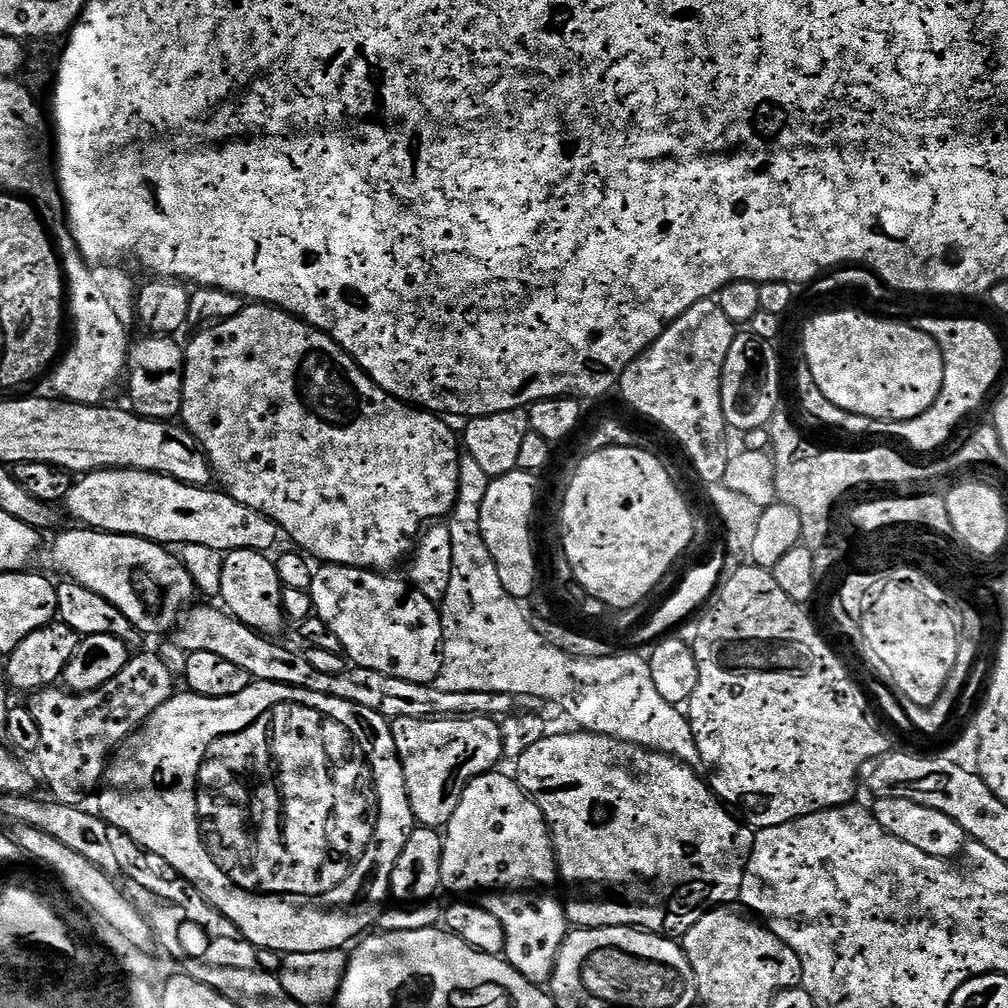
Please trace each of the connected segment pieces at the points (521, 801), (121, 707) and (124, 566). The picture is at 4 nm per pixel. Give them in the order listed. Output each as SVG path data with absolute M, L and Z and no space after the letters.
M500 770L487 772L484 776L476 776L466 786L466 790L462 794L462 798L458 802L458 810L454 810L454 814L450 818L448 827L443 833L444 837L444 853L442 854L442 878L441 885L445 889L449 888L456 898L471 898L480 907L490 910L490 914L494 914L494 918L498 918L498 922L502 922L502 930L506 934L506 946L504 947L502 956L508 961L508 965L514 970L518 970L518 974L522 974L528 981L537 986L544 986L551 981L554 974L554 966L556 959L560 953L562 942L568 936L570 931L570 921L566 911L565 901L556 893L556 884L558 888L558 869L556 867L556 850L552 847L552 833L548 830L548 824L544 820L544 815L539 806L532 801L531 796L522 791L519 784L511 775L503 776Z
M144 652L141 654L141 656L133 655L131 658L129 658L128 661L126 662L126 666L122 666L122 670L118 670L118 674L114 674L114 678L110 678L110 682L106 682L102 686L98 686L98 690L90 690L89 692L73 692L63 686L53 686L50 688L39 688L39 690L37 690L37 692L31 693L31 695L29 695L27 697L26 707L28 707L28 709L30 710L30 714L34 714L34 722L38 722L38 731L40 731L40 735L42 737L42 742L40 743L40 748L34 754L34 760L37 760L37 762L40 763L40 772L41 773L39 772L39 775L42 777L42 780L43 780L42 775L44 775L44 780L46 783L48 783L49 790L52 791L51 799L53 801L55 801L55 803L57 803L57 804L75 804L77 806L87 805L89 803L87 800L90 799L91 796L93 799L94 793L97 791L97 789L99 789L101 787L101 784L102 784L102 781L104 778L104 773L108 767L109 759L113 755L113 753L115 753L116 749L119 748L120 745L123 744L124 741L127 740L128 737L131 736L132 733L135 732L136 729L139 728L141 724L146 723L147 720L150 718L150 714L154 714L154 710L158 710L158 706L162 706L166 701L168 701L169 698L172 697L176 691L177 691L176 680L174 677L172 677L171 666L168 665L167 662L164 661L162 657L155 656L155 654L152 652Z
M72 526L53 542L52 560L68 575L65 577L69 581L86 586L86 590L94 590L94 594L122 610L137 633L143 635L144 632L148 636L171 633L193 603L192 595L198 592L184 561L175 551L137 536L119 536Z

